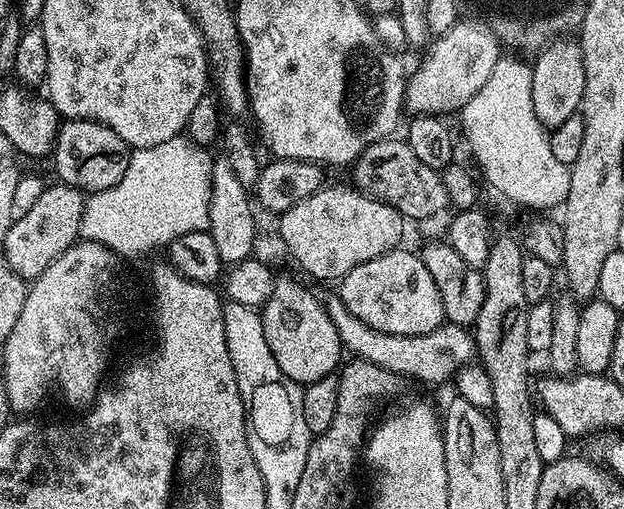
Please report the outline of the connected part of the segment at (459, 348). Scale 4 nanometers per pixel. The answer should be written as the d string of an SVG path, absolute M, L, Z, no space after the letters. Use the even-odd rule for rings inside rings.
M331 296L331 299L328 297L325 305L348 355L373 362L402 379L417 378L421 382L450 383L458 374L460 366L468 365L476 357L474 337L462 326L444 324L421 336L397 336L389 332L377 332L369 328L365 320L357 320L357 316L353 316L353 312L345 308L338 296Z

